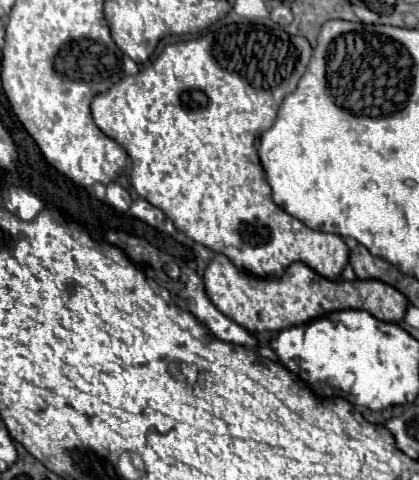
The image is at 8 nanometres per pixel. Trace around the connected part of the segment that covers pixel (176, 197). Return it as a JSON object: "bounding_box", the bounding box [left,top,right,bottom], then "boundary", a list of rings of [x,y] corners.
{"bounding_box":[91,23,349,279],"boundary":[[[259,23],[225,25],[225,27],[217,29],[217,31],[211,31],[211,33],[203,35],[203,37],[199,37],[199,39],[191,39],[191,41],[181,41],[181,43],[175,43],[175,45],[167,45],[163,49],[163,53],[155,61],[151,61],[151,65],[147,65],[137,75],[123,77],[107,93],[95,95],[95,99],[91,103],[91,113],[93,113],[95,125],[107,137],[111,137],[113,141],[117,141],[127,151],[127,155],[131,157],[131,161],[133,161],[131,185],[139,193],[139,197],[143,197],[151,205],[159,207],[175,223],[175,229],[181,231],[181,233],[185,233],[189,239],[193,239],[193,241],[209,247],[215,253],[227,255],[237,269],[247,271],[251,275],[257,275],[257,277],[263,277],[263,279],[279,279],[285,273],[285,269],[291,263],[295,263],[295,261],[305,263],[307,267],[311,267],[313,271],[317,271],[319,275],[323,275],[325,279],[341,279],[343,269],[349,263],[349,249],[347,249],[345,241],[339,235],[313,231],[305,223],[301,223],[299,219],[291,217],[289,213],[285,213],[283,209],[279,209],[273,203],[271,189],[269,189],[269,185],[267,185],[267,181],[263,177],[263,167],[259,163],[257,147],[255,147],[255,141],[259,139],[259,135],[265,133],[273,125],[273,121],[277,117],[277,109],[283,103],[285,95],[291,95],[295,91],[301,75],[307,69],[309,57],[311,57],[311,45],[309,45],[309,41],[305,37],[293,37],[293,35],[287,35],[283,29],[273,29],[273,27],[265,27],[265,25],[259,25]]]}

